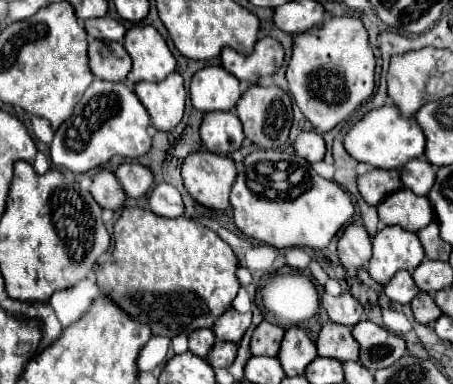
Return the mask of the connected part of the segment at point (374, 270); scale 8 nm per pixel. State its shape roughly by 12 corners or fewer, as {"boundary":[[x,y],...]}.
{"boundary":[[385,227],[373,239],[367,271],[387,285],[425,253],[415,233]]}

